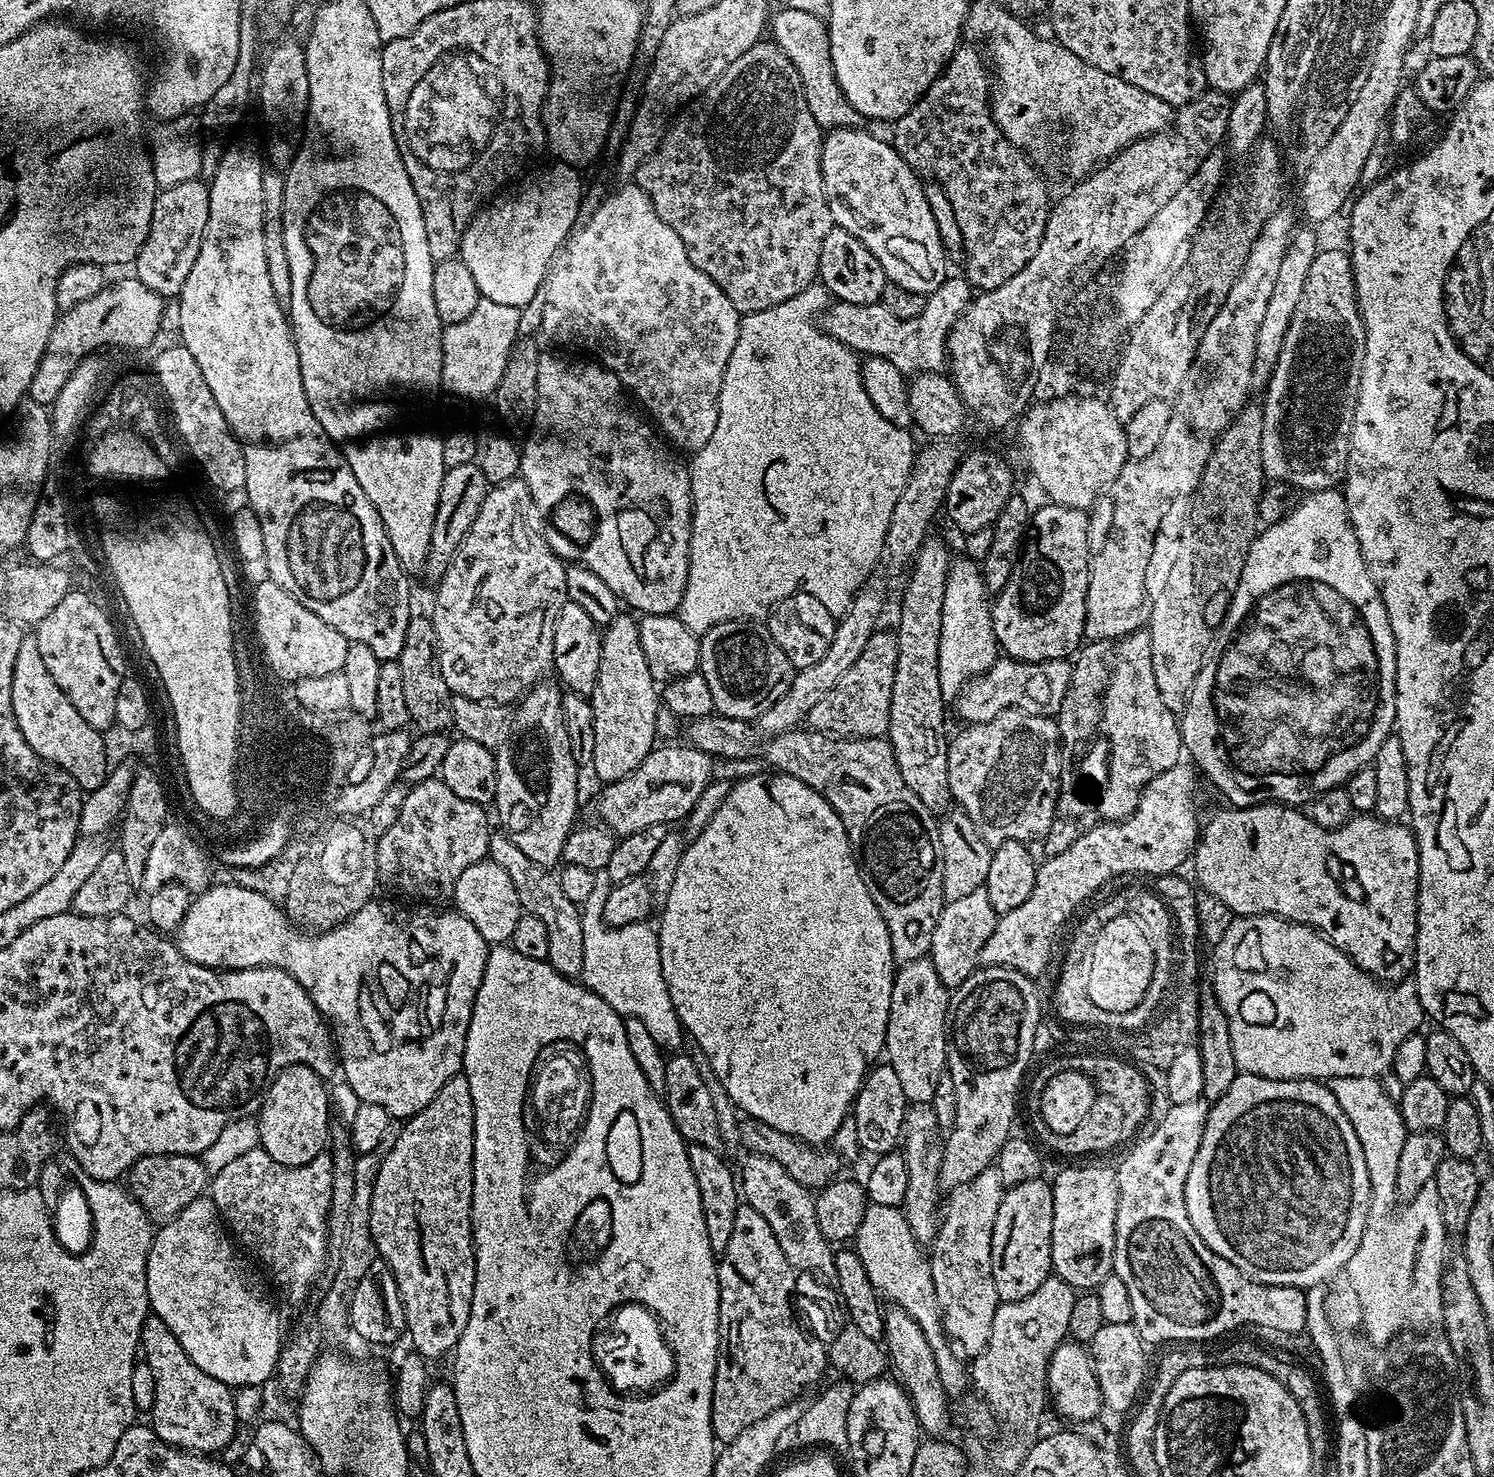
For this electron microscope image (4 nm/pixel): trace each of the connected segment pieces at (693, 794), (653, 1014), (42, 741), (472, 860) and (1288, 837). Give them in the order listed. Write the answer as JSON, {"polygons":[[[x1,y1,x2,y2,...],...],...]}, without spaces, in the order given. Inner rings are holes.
{"polygons":[[[668,744,665,748,653,747,648,757,626,778,605,783,596,796,596,812,599,823,617,837,629,836,646,826,683,821,690,814,698,794,714,779,713,757,691,746,679,748]],[[597,875,594,891,582,906,582,970,579,979,584,987,598,994,598,998,602,998,602,1002,606,1002,606,1006,610,1006,621,1018,638,1018,665,1053,679,1053,685,1047,686,1033,674,1010,674,1002,670,1002,666,978,662,978,657,929,653,925,651,928,648,922,617,928,607,924,602,906,606,906,609,884,607,875]],[[25,634,22,646,18,646,18,658,14,658,14,682,10,686,10,698,14,706,14,718,18,718,18,730,22,730,22,738,30,742,30,750,38,754,46,762,66,770,74,782,85,793,98,790,110,769,108,748,104,745,105,737,74,706,70,698,62,694,62,686,54,682,50,670,46,670,42,654,38,650,35,635]],[[433,778,414,784,409,787,406,794,406,802,402,805,402,814,398,814,398,822,394,822,394,826,390,826,390,830,379,833,378,839,375,841,377,854,377,878,379,883,390,891,397,892,400,896,409,896,412,902,440,902,436,900,448,900,453,890,456,888,458,878,462,878,462,870,466,870,470,866,474,866,478,861,488,856,488,837,490,829,488,829,488,816,485,805,475,804,474,802,466,802,466,798,458,798,458,794,454,794,454,790,450,790,450,786,446,786,443,780]],[[1255,804,1249,808,1229,807,1228,812,1216,812,1212,821,1203,825,1200,838,1194,849,1196,876,1194,880,1201,889,1205,888,1220,904,1225,904,1236,916,1281,916,1295,924,1314,928,1324,939,1342,950,1355,964,1372,975,1375,980,1399,982,1409,975,1416,966,1416,892,1420,889,1420,859,1416,849,1416,833,1407,823,1381,820,1375,814,1356,814,1341,828,1318,826,1299,807,1287,804]]]}

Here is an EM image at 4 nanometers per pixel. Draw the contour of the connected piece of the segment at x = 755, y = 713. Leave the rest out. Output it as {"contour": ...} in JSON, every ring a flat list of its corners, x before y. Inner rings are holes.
{"contour":[[731,620,700,636,698,671,710,686,713,706,719,715,756,722,763,712,778,702,778,698,782,698,782,694,786,694,794,669,790,658,778,650,763,623]]}

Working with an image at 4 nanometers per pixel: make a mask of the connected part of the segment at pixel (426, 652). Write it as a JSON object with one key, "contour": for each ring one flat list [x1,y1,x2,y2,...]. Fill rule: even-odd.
{"contour":[[413,615,412,620,406,626,406,642,402,642,402,654,399,659,402,666,402,679,406,706,410,709,410,721,420,727,421,733,448,732,452,728,452,691,446,686,446,678,442,678,442,666,440,665,440,647,438,646,438,634,434,634,434,626,427,615]]}

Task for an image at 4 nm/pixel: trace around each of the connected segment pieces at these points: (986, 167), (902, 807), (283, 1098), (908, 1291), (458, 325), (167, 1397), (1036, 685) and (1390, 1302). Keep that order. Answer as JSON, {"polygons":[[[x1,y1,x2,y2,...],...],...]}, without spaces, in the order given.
{"polygons":[[[957,47,955,54,949,58,948,63,944,65,944,69,941,70,936,80,922,93,920,101,909,112,902,114,900,120,895,121,893,128,896,129,893,130,892,136,890,135,890,143,897,154,910,165,913,172,917,174,925,172,928,178,940,185,941,190,946,194,946,198,950,198,950,206,954,206,954,218,958,218,958,230,962,232,962,246,964,247,962,257,962,263,964,263,963,275,973,289,980,292,989,292,995,288,1000,288,1002,282,1010,282,1010,278,1014,278,1014,274,1018,274,1018,270,1022,270,1022,266,1026,266,1026,262,1030,262,1030,258,1034,258,1034,250,1038,250,1038,242,1042,242,1042,234,1046,230,1050,199,1048,200,1048,188,1044,185,1046,180,1040,169,1034,167,1031,160,1007,140,1002,134,1002,130,994,122,990,103,990,68,982,55,981,49,979,47,976,47,978,49,964,47]],[[807,726,792,728,771,737,764,748,764,760,769,769,784,772,804,780,842,818,842,826,852,847,852,856,860,871,862,882,874,898,874,906,886,922,890,934,890,950,897,965,923,960,930,950,930,938,934,938,934,926,938,926,938,914,945,906,942,890,942,858,940,857,940,829,937,817,906,786,902,770,894,758,894,750,887,739,835,737,827,732,813,732]],[[295,1064,283,1068,272,1079,270,1090,262,1102,258,1113,260,1125,260,1147,282,1162,282,1166,306,1166,320,1152,325,1151,329,1143,328,1108,330,1112,330,1092,324,1089,325,1081,305,1064]],[[869,1203,862,1218,862,1226,858,1226,854,1237,854,1250,862,1258,862,1266,866,1266,866,1274,870,1274,870,1282,874,1282,881,1297,888,1298,888,1295,892,1295,896,1299,893,1301,900,1302,903,1301,900,1300,903,1296,908,1296,908,1313,910,1318,914,1318,914,1322,918,1322,918,1326,922,1326,922,1334,926,1334,926,1342,930,1342,930,1350,934,1350,934,1362,938,1362,938,1375,942,1377,942,1386,950,1398,960,1395,963,1397,964,1387,967,1389,970,1384,970,1372,966,1364,963,1364,965,1361,958,1355,957,1349,944,1335,944,1327,940,1325,936,1295,931,1286,932,1265,925,1257,923,1260,912,1252,904,1252,900,1256,900,1244,912,1243,910,1226,900,1208]],[[481,298,466,322,454,322,443,329,440,379,451,395,475,402,487,396,489,399,495,393,498,382,502,382,502,370,506,370,506,362,520,336,519,317,519,308]],[[152,1314,147,1316,142,1326,140,1335,140,1352,146,1357,146,1363,154,1374,154,1406,150,1413,150,1426,166,1442,175,1448,182,1448,185,1452,199,1452,201,1454,220,1454,220,1451,236,1436,238,1421,234,1414,233,1389,227,1384,218,1382,218,1378,210,1378,198,1366,194,1366,192,1359,186,1354,186,1350,180,1348,178,1338,170,1334,170,1326,162,1322]],[[997,658,980,676,975,676,965,684,954,701,954,707,958,715,964,719,965,725,981,724,998,718,1008,708,1018,708,1026,714,1035,716,1055,717,1056,711,1062,706,1062,698,1066,698,1066,686,1070,686,1070,674,1072,665,1067,659,1043,660,1042,662,1026,662,1025,660,1013,660,1011,658]],[[1375,1076,1366,1078,1332,1077,1327,1086,1338,1098,1366,1158,1370,1174,1372,1201,1368,1211,1366,1230,1358,1250,1350,1258,1346,1274,1362,1301,1363,1335,1376,1342,1378,1328,1394,1328,1399,1332,1424,1330,1429,1327,1424,1318,1432,1314,1439,1321,1440,1312,1426,1312,1426,1308,1442,1306,1442,1274,1446,1263,1444,1238,1446,1231,1440,1209,1438,1190,1433,1183,1424,1187,1401,1212,1396,1212,1396,1175,1398,1154,1406,1129,1397,1104,1390,1102]]]}

